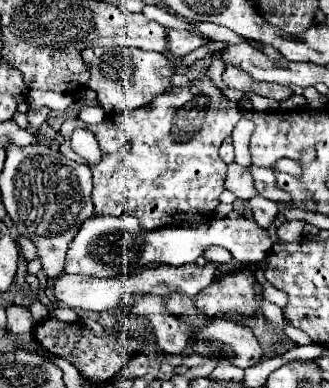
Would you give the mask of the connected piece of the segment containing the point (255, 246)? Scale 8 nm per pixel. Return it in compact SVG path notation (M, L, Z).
M94 216L86 220L72 240L66 254L66 274L84 274L94 278L110 278L116 276L118 270L126 270L126 266L146 266L150 262L184 266L194 264L198 256L204 254L210 246L222 246L232 252L236 262L262 262L272 250L270 232L260 228L252 218L212 218L208 222L200 222L194 226L166 226L152 232L140 232L138 220L134 216Z

